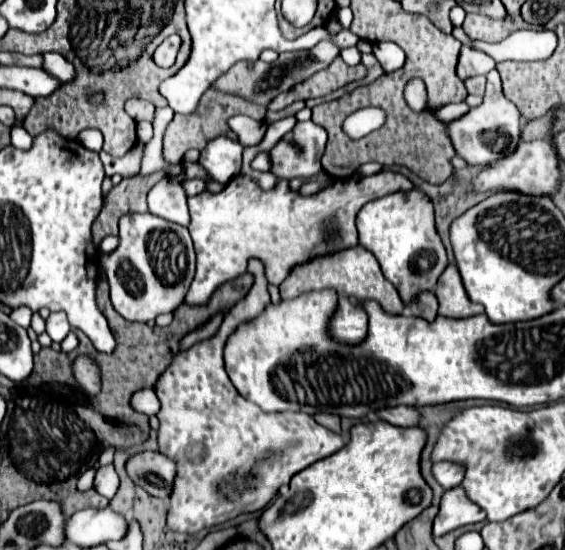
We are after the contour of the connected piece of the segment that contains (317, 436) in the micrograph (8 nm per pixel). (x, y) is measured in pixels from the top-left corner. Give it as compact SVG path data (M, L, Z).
M251 259L247 267L255 275L251 291L225 315L219 331L187 351L177 351L169 367L153 387L161 409L157 413L159 451L177 463L173 491L169 495L167 527L177 533L197 533L221 525L241 513L261 511L281 485L319 459L339 451L345 441L325 429L307 413L265 413L243 399L223 367L223 347L235 327L257 317L269 305L263 263Z

